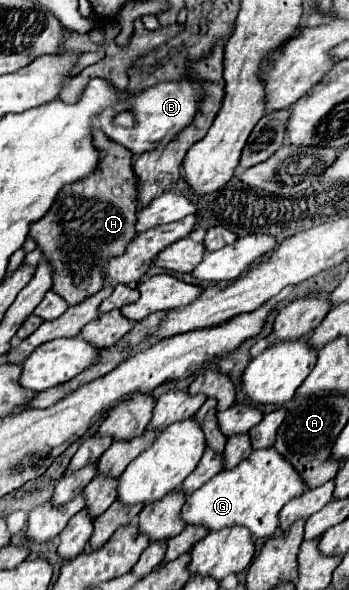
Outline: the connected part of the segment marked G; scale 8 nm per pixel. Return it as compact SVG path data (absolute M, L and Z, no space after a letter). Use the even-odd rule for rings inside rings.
M260 449L260 451L252 451L250 457L244 459L240 465L236 465L234 469L220 471L208 483L204 483L198 491L188 495L180 517L186 525L204 527L208 531L220 531L224 527L240 525L252 533L252 539L270 539L278 527L278 513L280 513L282 505L300 497L300 493L304 493L304 489L306 487L304 487L300 475L296 473L296 469L288 461L284 461L284 457L280 457L280 453L276 453L276 449Z

